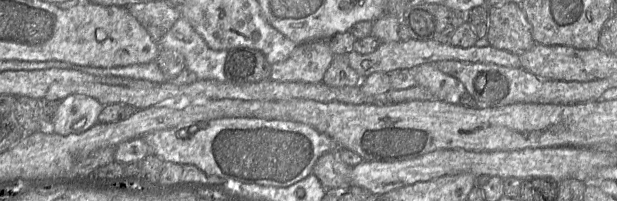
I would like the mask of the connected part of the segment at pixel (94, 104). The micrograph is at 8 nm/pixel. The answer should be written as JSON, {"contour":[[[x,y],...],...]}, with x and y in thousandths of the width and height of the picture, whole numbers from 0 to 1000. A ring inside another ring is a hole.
{"contour":[[[113,473],[97,507],[89,572],[88,667],[130,667],[159,612],[169,522],[135,473]]]}

